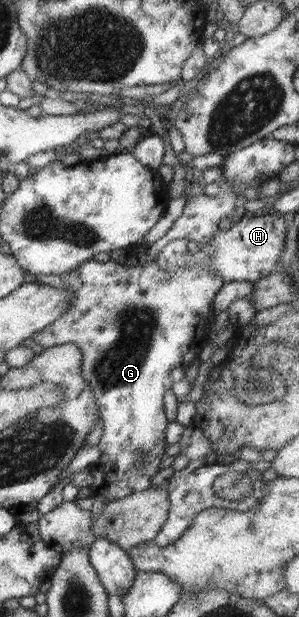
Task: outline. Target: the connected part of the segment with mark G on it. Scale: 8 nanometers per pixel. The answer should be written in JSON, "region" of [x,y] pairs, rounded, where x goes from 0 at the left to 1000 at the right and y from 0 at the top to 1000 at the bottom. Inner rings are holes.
{"region":[[[742,305],[732,316],[642,318],[625,323],[605,350],[585,357],[575,368],[525,392],[478,399],[465,405],[458,421],[418,421],[415,426],[298,423],[268,428],[251,438],[217,444],[164,444],[124,447],[120,459],[191,468],[237,472],[237,496],[211,504],[204,515],[164,525],[147,535],[107,546],[110,558],[130,558],[151,566],[214,558],[261,561],[278,577],[271,608],[311,630],[318,645],[334,658],[334,677],[344,689],[344,707],[328,726],[338,731],[334,744],[301,759],[321,773],[301,789],[311,801],[344,802],[368,814],[385,809],[418,807],[425,802],[502,793],[518,788],[505,773],[532,760],[532,754],[555,739],[552,697],[569,686],[552,676],[545,645],[552,635],[575,626],[565,603],[595,595],[632,596],[669,575],[676,567],[706,554],[712,545],[709,514],[716,499],[709,491],[732,470],[746,465],[749,454],[719,449],[702,438],[669,431],[622,431],[582,442],[545,438],[525,431],[522,418],[538,404],[575,389],[629,386],[632,389],[689,397],[702,386],[732,374],[732,357],[769,353],[783,358],[813,344],[809,313],[793,306]],[[488,739],[488,755],[458,757],[462,742]]]}

